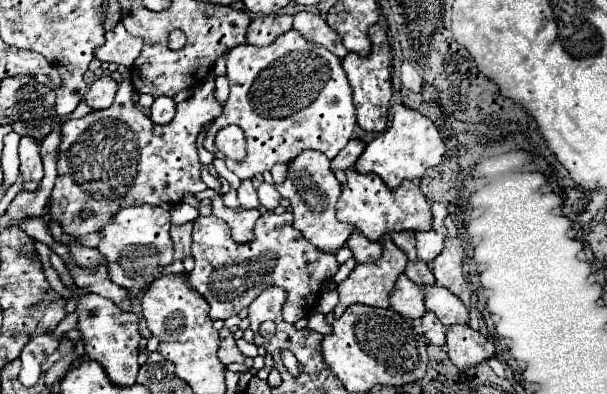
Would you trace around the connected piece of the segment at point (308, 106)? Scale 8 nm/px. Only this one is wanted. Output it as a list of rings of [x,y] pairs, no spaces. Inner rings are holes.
[[[295,29],[265,47],[247,43],[233,47],[227,55],[227,77],[231,93],[223,113],[208,129],[203,147],[216,153],[214,138],[219,129],[239,125],[247,139],[247,155],[239,163],[227,161],[239,179],[253,179],[277,163],[289,163],[303,149],[319,149],[333,159],[351,139],[355,107],[341,59],[303,39]]]

